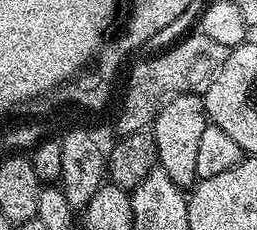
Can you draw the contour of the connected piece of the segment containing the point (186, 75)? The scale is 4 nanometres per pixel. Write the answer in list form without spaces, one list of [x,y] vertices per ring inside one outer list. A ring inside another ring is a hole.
[[[201,31],[183,36],[172,53],[167,53],[165,57],[134,70],[133,80],[130,82],[130,94],[126,98],[126,112],[122,115],[121,125],[116,129],[125,133],[129,129],[137,129],[146,121],[153,124],[159,102],[162,98],[169,97],[171,93],[204,95],[208,87],[212,87],[212,79],[220,75],[220,67],[224,67],[229,54],[230,50],[224,47],[224,43],[215,43]]]

